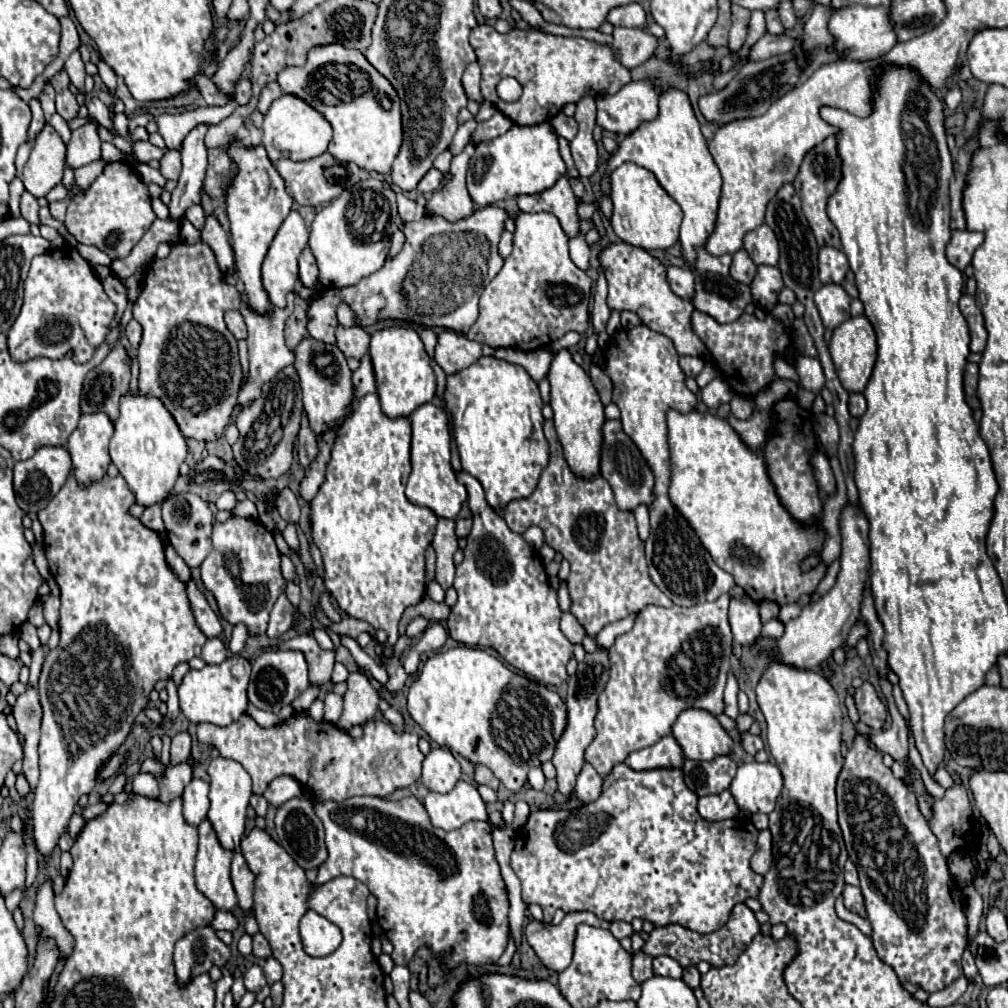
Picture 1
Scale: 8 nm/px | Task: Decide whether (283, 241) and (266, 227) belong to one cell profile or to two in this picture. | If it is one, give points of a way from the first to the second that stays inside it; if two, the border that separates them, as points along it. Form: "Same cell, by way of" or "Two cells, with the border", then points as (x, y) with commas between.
Two cells, with the border (261, 274), (261, 267), (270, 244), (274, 236), (276, 236), (278, 228), (280, 228), (282, 222), (284, 222), (294, 208)

